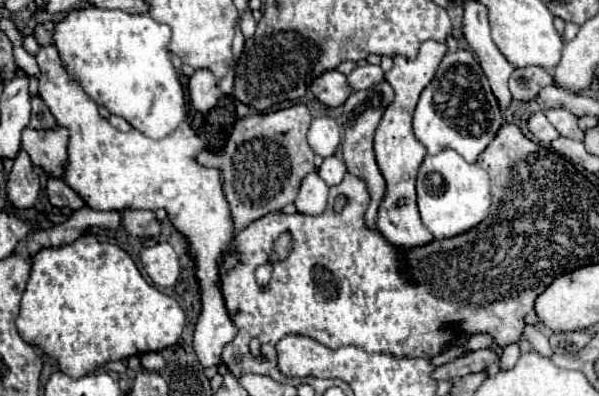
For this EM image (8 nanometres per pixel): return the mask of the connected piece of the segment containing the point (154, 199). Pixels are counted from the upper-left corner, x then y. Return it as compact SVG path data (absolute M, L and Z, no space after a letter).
M44 46L36 54L36 60L42 72L40 98L50 108L56 124L70 132L68 166L64 174L66 184L76 190L92 210L124 212L138 208L164 208L174 228L186 238L188 254L194 260L202 302L192 346L204 368L218 366L222 362L222 348L238 334L222 296L220 264L224 256L234 256L238 252L232 244L236 240L236 230L228 200L222 190L220 172L216 168L206 168L196 160L196 156L204 150L204 140L190 128L188 122L182 122L162 140L152 140L138 130L124 134L98 114L96 102L66 70L54 46Z

